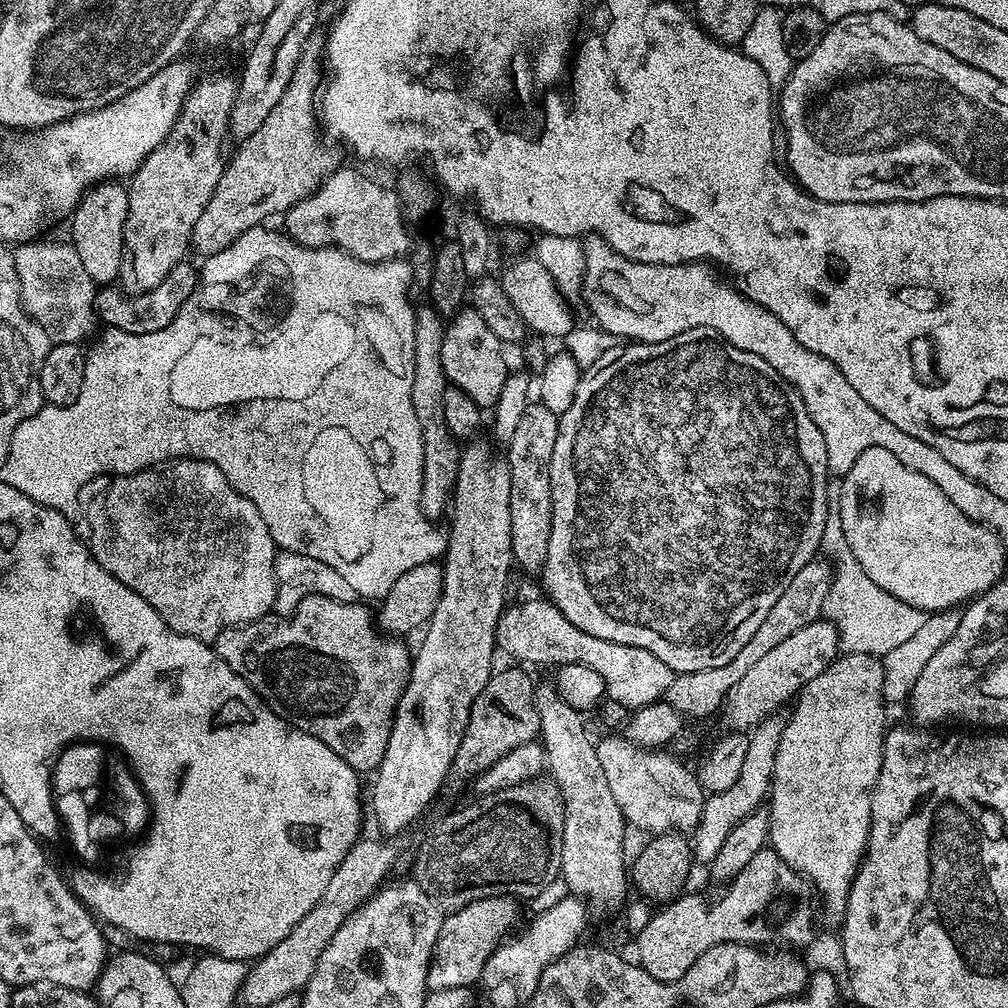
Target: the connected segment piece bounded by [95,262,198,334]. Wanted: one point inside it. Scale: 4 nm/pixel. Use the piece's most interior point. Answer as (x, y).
(154, 310)

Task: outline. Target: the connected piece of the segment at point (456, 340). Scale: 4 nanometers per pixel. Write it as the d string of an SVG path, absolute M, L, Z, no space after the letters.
M461 310L447 321L444 329L444 341L442 342L442 366L448 376L448 383L453 388L462 390L476 403L481 410L491 409L498 402L502 386L505 385L510 373L510 367L504 361L505 345L494 334L490 334L490 326L482 322L482 318L471 310Z

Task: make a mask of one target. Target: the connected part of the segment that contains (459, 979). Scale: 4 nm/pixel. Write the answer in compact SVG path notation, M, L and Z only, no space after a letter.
M491 896L447 913L441 921L439 936L432 951L431 962L428 964L429 991L470 988L477 985L495 946L513 931L512 926L518 918L517 904L519 903L515 897Z

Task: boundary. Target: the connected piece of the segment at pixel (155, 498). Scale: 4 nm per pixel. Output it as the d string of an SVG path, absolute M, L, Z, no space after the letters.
M177 458L167 466L157 467L155 470L145 470L143 472L134 472L131 476L116 476L107 481L108 489L97 498L92 504L92 509L88 512L88 536L86 543L88 551L122 586L134 590L154 610L164 619L166 626L183 636L189 636L195 640L205 642L214 642L218 634L222 634L224 628L234 628L241 624L251 624L253 620L265 619L273 611L273 604L277 594L277 583L275 578L275 558L278 553L276 543L270 538L270 530L266 530L266 522L262 522L262 514L258 514L258 506L250 502L250 498L242 498L230 482L214 466L205 460L195 458Z

